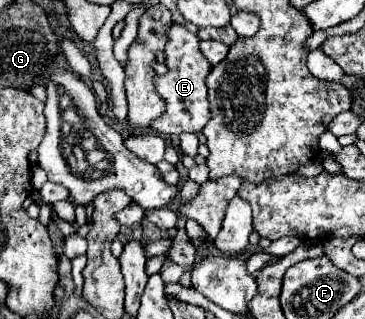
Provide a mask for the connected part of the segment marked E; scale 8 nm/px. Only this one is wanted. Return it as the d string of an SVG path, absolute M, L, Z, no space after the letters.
M173 23L169 29L169 41L165 45L165 55L167 61L165 65L169 67L169 73L159 77L157 75L157 91L159 95L167 101L167 111L153 121L153 129L165 133L165 135L179 135L179 133L195 133L205 127L209 121L209 103L207 103L207 87L205 87L205 77L211 71L209 61L203 57L199 51L199 37L193 35L189 29L183 25Z

